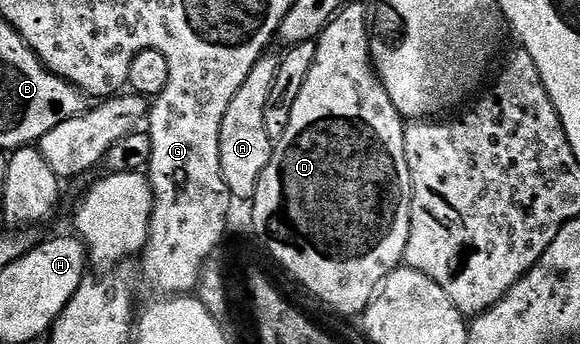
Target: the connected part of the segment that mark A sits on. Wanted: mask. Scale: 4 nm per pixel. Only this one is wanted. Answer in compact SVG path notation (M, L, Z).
M262 55L247 75L247 79L243 79L243 87L235 91L235 99L231 99L225 109L219 131L221 174L230 194L238 201L248 202L253 198L259 179L273 154L275 142L267 135L267 127L263 124L263 111L267 107L267 99L271 99L271 86L275 84L279 61L276 56L269 56Z

